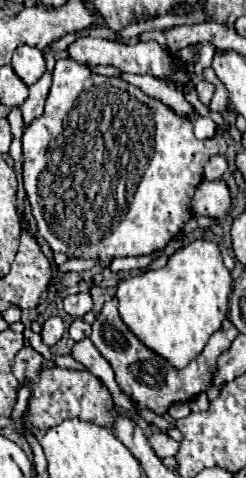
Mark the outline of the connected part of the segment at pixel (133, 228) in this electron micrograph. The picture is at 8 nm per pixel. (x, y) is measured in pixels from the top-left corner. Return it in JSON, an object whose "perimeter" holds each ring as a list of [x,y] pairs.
{"perimeter":[[[60,58],[56,60],[54,68],[54,82],[46,100],[44,114],[32,122],[24,130],[22,136],[22,148],[24,148],[24,188],[26,196],[32,206],[32,214],[38,224],[38,236],[42,236],[52,252],[64,252],[70,258],[100,258],[100,260],[112,260],[120,256],[140,256],[140,254],[150,254],[158,248],[164,248],[172,236],[192,218],[190,212],[190,198],[194,196],[196,186],[202,182],[202,168],[208,162],[210,156],[214,154],[224,154],[226,152],[226,138],[224,136],[212,136],[208,140],[198,140],[192,132],[192,120],[178,116],[174,110],[170,110],[166,104],[160,100],[154,100],[146,94],[142,94],[140,88],[120,80],[120,78],[110,78],[110,76],[100,76],[94,74],[88,66],[78,64],[72,58]]]}

